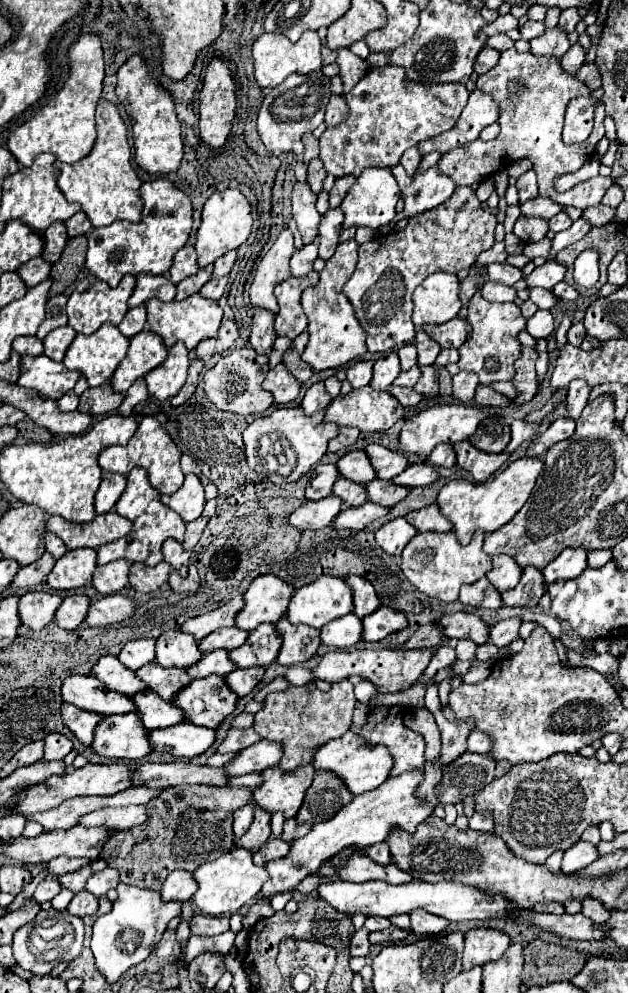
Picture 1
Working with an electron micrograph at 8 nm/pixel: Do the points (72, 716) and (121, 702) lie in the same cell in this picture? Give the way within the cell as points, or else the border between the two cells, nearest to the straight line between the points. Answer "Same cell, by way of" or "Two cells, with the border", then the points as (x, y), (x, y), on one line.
Two cells, with the border (63, 702), (71, 703), (72, 705), (75, 705), (76, 707), (83, 709), (84, 711), (91, 711), (91, 714), (98, 714), (102, 717)

